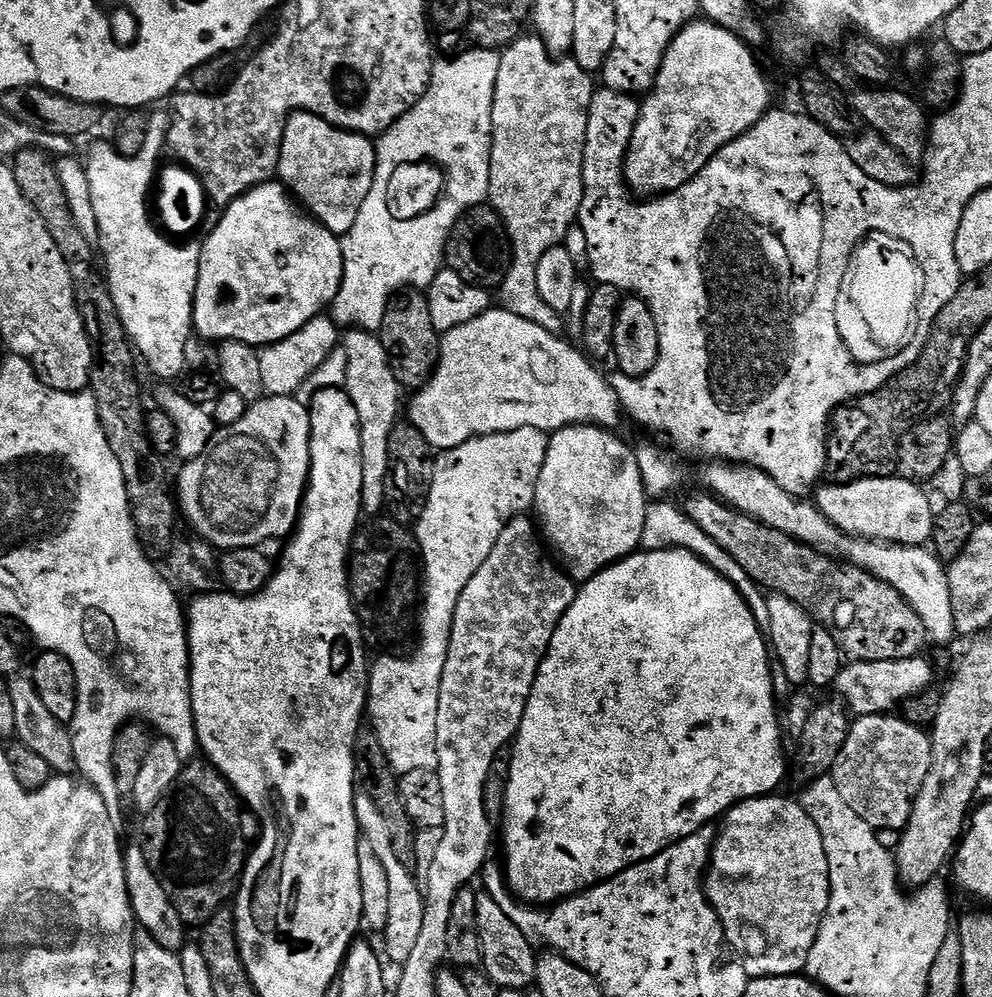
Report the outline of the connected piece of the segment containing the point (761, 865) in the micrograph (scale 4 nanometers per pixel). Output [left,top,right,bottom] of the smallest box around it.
[704,795,830,978]

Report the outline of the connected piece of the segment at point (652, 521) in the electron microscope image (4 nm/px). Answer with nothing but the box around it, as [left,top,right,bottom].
[640,502,772,630]

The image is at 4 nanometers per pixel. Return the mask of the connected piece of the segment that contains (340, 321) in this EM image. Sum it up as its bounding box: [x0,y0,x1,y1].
[330,48,500,333]

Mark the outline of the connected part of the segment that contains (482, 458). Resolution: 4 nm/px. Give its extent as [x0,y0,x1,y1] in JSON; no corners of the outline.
[366,428,549,774]

